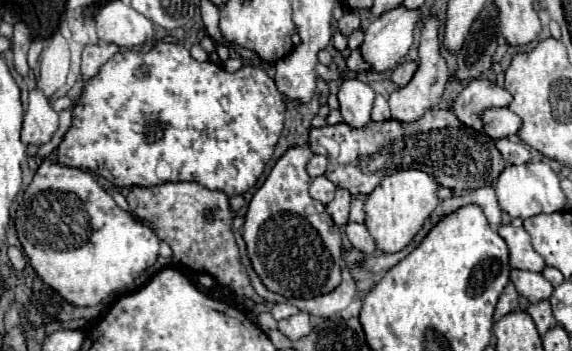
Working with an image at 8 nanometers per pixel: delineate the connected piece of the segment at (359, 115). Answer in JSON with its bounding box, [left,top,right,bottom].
[337,77,375,127]

